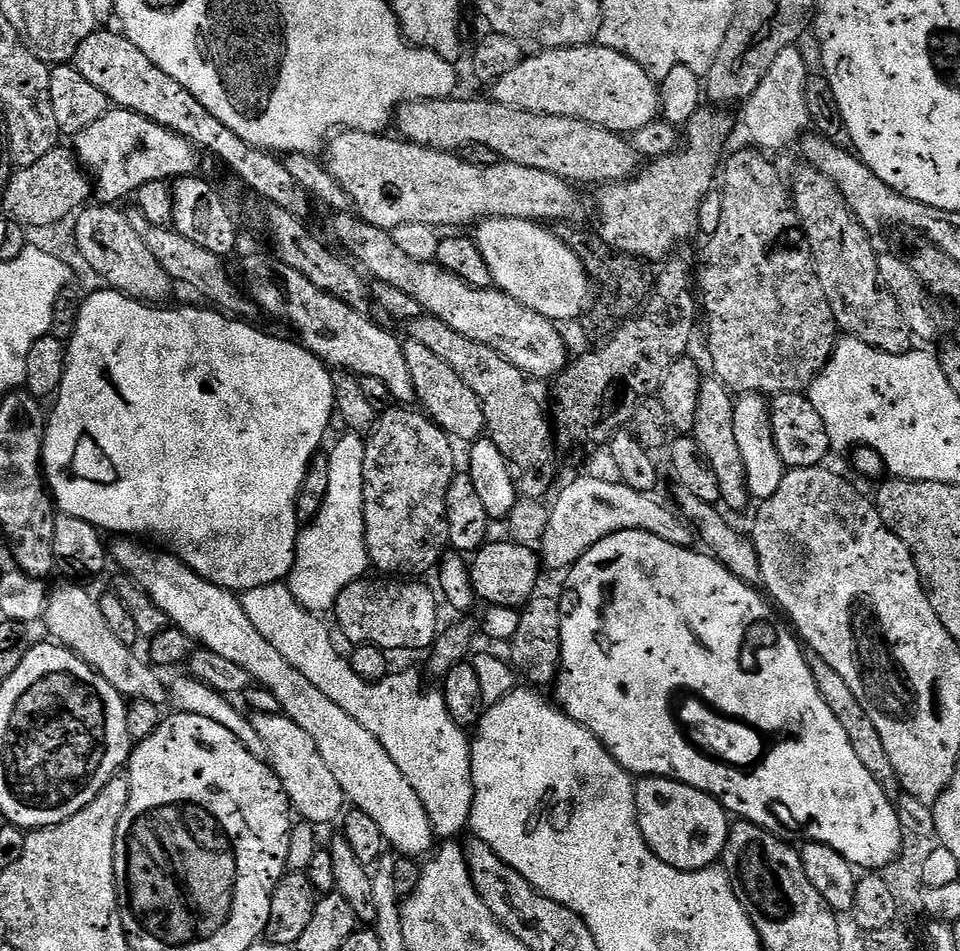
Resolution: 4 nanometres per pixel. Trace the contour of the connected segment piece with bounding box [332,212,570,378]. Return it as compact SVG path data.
M337 212L332 218L332 232L337 240L335 243L373 281L395 286L397 290L410 294L410 298L418 302L421 313L446 322L446 326L458 330L458 334L466 334L466 338L474 342L482 342L482 346L490 346L529 378L555 378L568 367L570 355L556 329L559 328L557 321L548 320L542 314L522 306L522 302L495 287L475 288L454 274L443 271L435 262L415 261L394 243L389 229L365 224L358 216L346 212Z

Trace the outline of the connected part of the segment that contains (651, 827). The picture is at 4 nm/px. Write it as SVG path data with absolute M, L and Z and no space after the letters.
M645 776L638 784L638 807L644 840L662 862L683 872L700 872L725 855L730 816L710 794L669 776Z

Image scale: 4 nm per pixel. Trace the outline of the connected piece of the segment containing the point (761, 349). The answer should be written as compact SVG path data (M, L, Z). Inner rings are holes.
M747 146L741 152L727 157L726 168L722 176L722 226L718 232L710 237L708 243L708 257L704 260L704 296L702 292L702 312L708 315L708 352L712 355L712 368L715 375L736 394L759 394L765 398L785 396L791 392L807 393L812 383L820 377L820 372L831 361L836 353L838 329L834 310L828 301L828 292L822 290L822 282L816 273L816 263L812 260L812 248L808 239L804 237L804 230L800 227L800 219L796 217L796 209L792 203L789 185L780 177L780 172L767 160L769 157L755 147Z

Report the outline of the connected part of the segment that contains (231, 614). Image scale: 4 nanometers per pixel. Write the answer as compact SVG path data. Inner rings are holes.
M132 538L117 540L120 541L110 548L113 561L119 567L121 564L128 571L125 573L168 615L169 621L190 634L201 649L222 654L222 658L242 666L242 670L251 672L265 689L274 694L274 698L278 698L283 715L298 722L298 726L314 738L322 758L330 766L334 778L338 778L338 786L342 786L345 797L351 803L353 800L359 811L370 814L370 818L382 826L382 834L395 851L397 848L398 853L411 858L420 858L423 852L433 851L434 831L426 806L414 786L406 782L402 770L398 770L382 742L378 742L366 726L358 726L358 722L346 714L343 704L326 698L326 694L322 694L306 674L294 670L258 625L246 618L243 603L233 593L203 580L167 551L151 552Z

